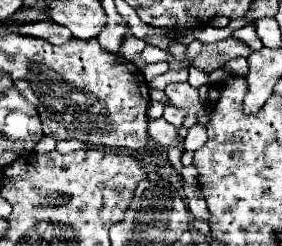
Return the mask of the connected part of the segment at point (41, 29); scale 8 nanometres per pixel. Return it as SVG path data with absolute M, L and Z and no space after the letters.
M53 20L25 24L25 26L21 28L21 34L43 38L43 40L47 40L49 44L55 44L55 46L63 46L63 44L67 44L67 42L73 40L73 34L69 34L69 30L65 30L65 26L59 26L59 24L55 24Z

